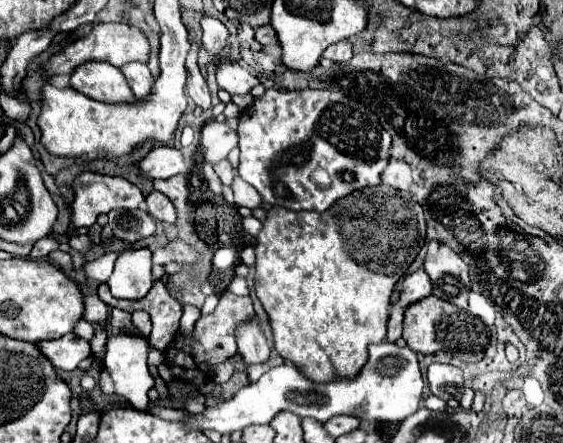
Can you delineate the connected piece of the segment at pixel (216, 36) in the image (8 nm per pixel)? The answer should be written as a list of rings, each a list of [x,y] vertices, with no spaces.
[[[204,16],[204,20],[202,20],[202,46],[208,52],[224,52],[226,40],[228,40],[228,28],[220,20],[216,20],[212,16]]]

